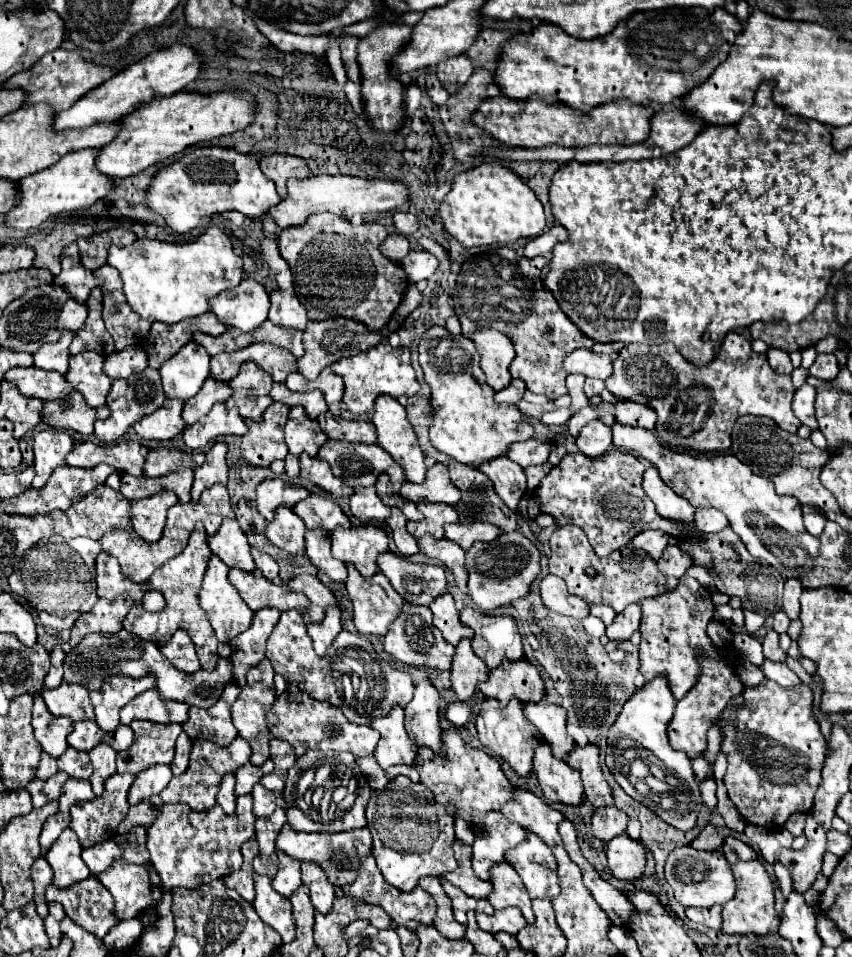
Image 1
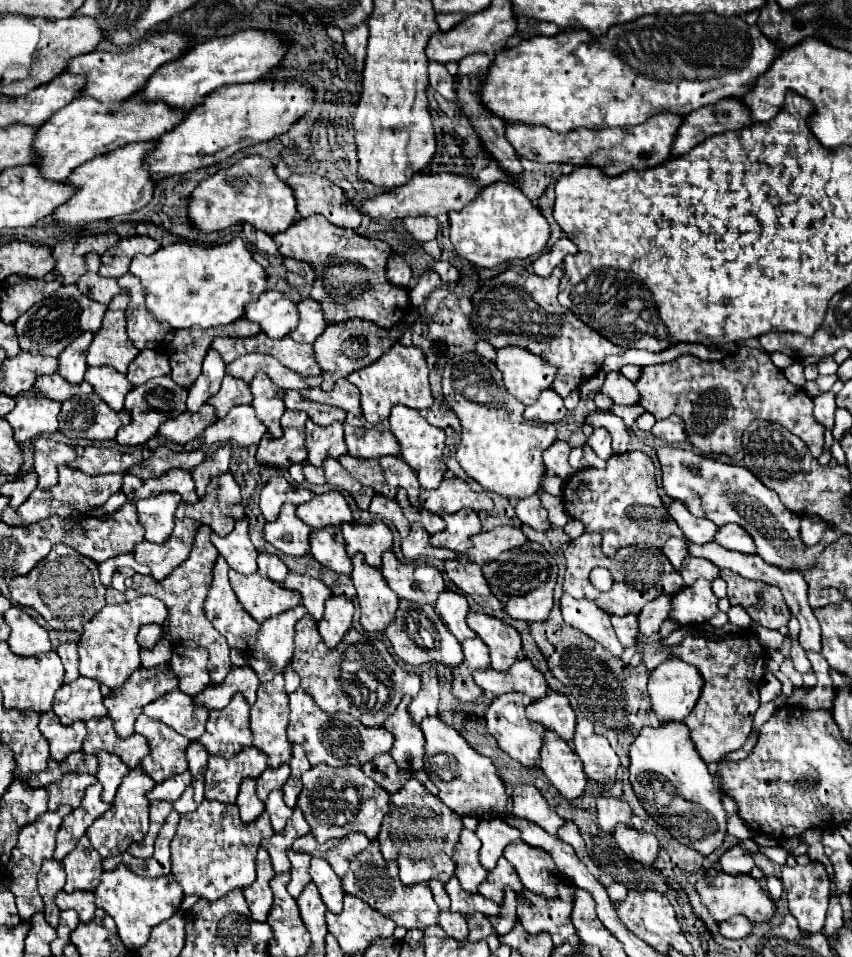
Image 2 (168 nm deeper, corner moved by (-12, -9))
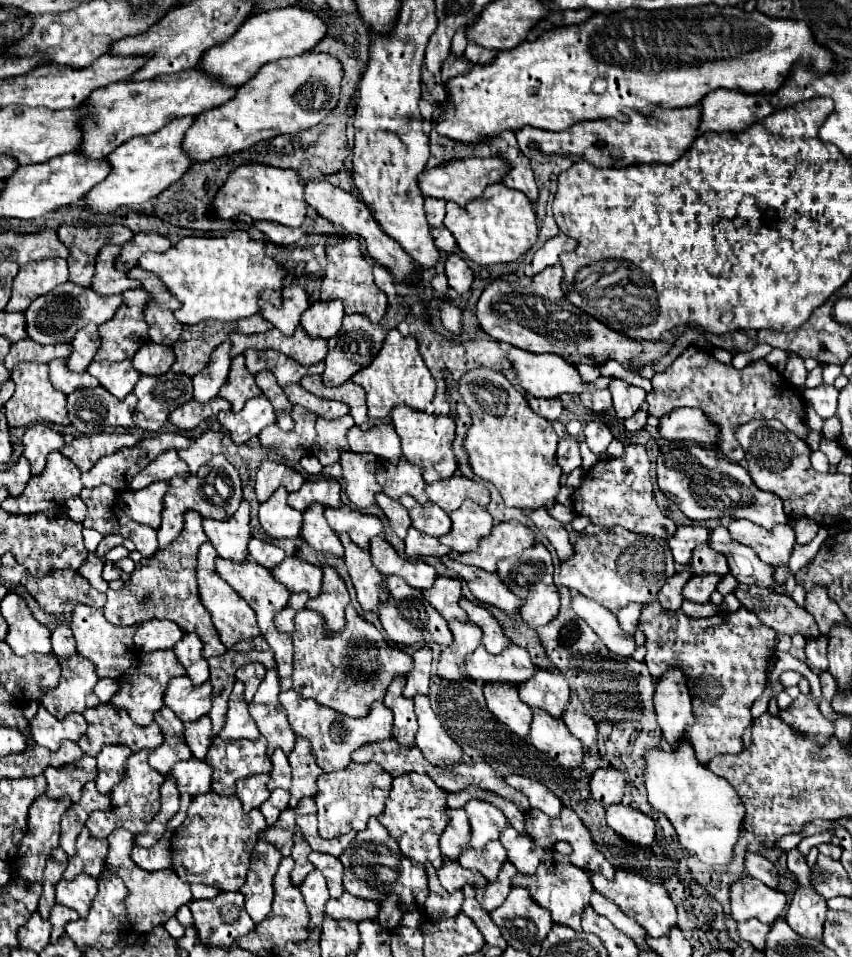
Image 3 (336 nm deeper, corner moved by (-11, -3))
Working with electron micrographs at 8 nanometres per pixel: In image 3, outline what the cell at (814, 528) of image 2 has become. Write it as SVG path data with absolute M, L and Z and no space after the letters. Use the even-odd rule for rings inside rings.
M797 519L797 521L793 521L791 527L793 527L795 535L797 535L797 543L799 543L799 545L811 543L813 537L817 535L817 531L819 531L819 525L813 523L811 519Z

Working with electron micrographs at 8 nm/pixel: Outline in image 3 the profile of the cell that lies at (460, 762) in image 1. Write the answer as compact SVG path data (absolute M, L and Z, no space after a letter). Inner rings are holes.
M415 695L415 715L419 729L415 733L415 745L421 749L425 759L439 767L451 767L463 761L459 745L445 733L439 717L433 713L427 695Z

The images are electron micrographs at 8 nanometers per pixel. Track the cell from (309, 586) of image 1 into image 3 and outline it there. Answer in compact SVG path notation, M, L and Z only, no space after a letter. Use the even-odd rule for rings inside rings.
M285 557L271 569L273 577L283 583L291 593L307 591L311 597L319 595L323 583L323 569L297 557Z

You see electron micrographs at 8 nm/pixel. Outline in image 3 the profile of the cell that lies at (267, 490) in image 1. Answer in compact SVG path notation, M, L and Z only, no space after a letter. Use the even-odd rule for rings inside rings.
M265 459L257 469L255 493L257 493L259 503L263 503L263 499L269 499L269 495L277 487L285 486L286 490L291 493L298 491L303 483L303 476L294 469L283 465L283 463Z

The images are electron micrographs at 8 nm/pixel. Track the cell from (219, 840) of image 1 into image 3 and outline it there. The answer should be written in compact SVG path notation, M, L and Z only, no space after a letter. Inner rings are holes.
M215 791L207 795L199 795L191 799L191 805L187 809L187 817L181 823L179 829L175 829L171 839L171 851L173 851L173 869L179 875L179 879L187 883L203 883L213 885L219 891L239 891L243 885L243 879L247 875L247 863L251 857L251 851L255 843L259 841L259 833L267 827L263 815L259 809L253 809L249 813L243 811L237 795L217 795Z

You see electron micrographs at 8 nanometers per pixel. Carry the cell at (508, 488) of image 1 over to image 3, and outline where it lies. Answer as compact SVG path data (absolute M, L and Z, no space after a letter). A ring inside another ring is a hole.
M533 511L533 513L529 513L529 519L551 541L551 545L555 547L561 561L565 561L573 555L573 545L569 541L565 527L559 521L555 521L547 511Z

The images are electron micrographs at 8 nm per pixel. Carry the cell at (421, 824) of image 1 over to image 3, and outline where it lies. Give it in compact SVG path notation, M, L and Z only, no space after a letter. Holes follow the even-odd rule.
M407 773L407 775L393 779L393 789L391 789L391 795L385 803L385 811L381 813L379 821L397 839L399 849L411 861L433 863L435 869L439 869L439 863L443 863L443 857L439 851L439 835L443 833L443 827L447 827L445 799L447 799L447 793L441 787L437 787L433 779L427 775Z

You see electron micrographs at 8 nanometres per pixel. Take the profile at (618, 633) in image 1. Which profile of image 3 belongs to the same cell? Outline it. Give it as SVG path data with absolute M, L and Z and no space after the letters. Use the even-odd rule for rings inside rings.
M685 567L683 571L675 573L671 579L667 579L667 583L661 587L657 599L663 603L663 607L671 609L671 611L677 611L683 603L683 587L685 583L693 577L693 569L691 567Z

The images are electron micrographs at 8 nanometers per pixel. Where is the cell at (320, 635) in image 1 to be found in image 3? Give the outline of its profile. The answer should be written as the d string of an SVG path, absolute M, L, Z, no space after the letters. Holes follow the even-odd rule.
M325 565L323 573L325 577L321 593L309 599L305 607L317 611L325 619L329 631L341 631L345 627L345 605L349 603L349 593L335 567Z

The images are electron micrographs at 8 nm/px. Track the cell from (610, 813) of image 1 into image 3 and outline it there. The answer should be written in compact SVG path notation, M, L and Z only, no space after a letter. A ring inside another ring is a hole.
M599 767L591 775L591 795L601 805L609 807L611 803L621 803L625 791L625 777L615 767Z

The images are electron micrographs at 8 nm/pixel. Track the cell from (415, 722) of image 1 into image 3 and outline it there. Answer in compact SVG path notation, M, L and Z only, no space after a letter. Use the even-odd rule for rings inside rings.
M423 643L413 653L413 669L405 677L403 695L415 697L417 693L427 693L429 679L431 679L431 647L427 643Z

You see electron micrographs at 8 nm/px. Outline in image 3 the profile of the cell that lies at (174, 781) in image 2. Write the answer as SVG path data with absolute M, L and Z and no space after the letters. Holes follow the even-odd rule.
M191 757L187 761L179 761L171 773L175 775L175 781L179 783L181 793L197 797L211 791L213 767L205 759Z

